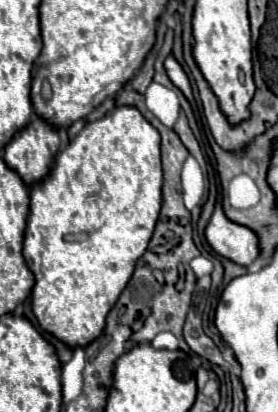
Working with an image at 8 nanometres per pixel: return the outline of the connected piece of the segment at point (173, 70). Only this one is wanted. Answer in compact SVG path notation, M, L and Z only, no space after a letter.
M168 56L168 58L166 58L164 68L166 68L166 74L168 74L168 78L172 80L172 84L174 84L178 90L182 90L182 94L184 94L190 102L194 102L194 98L192 98L192 88L190 88L190 80L188 80L186 72L182 70L182 66L174 60L174 56Z

